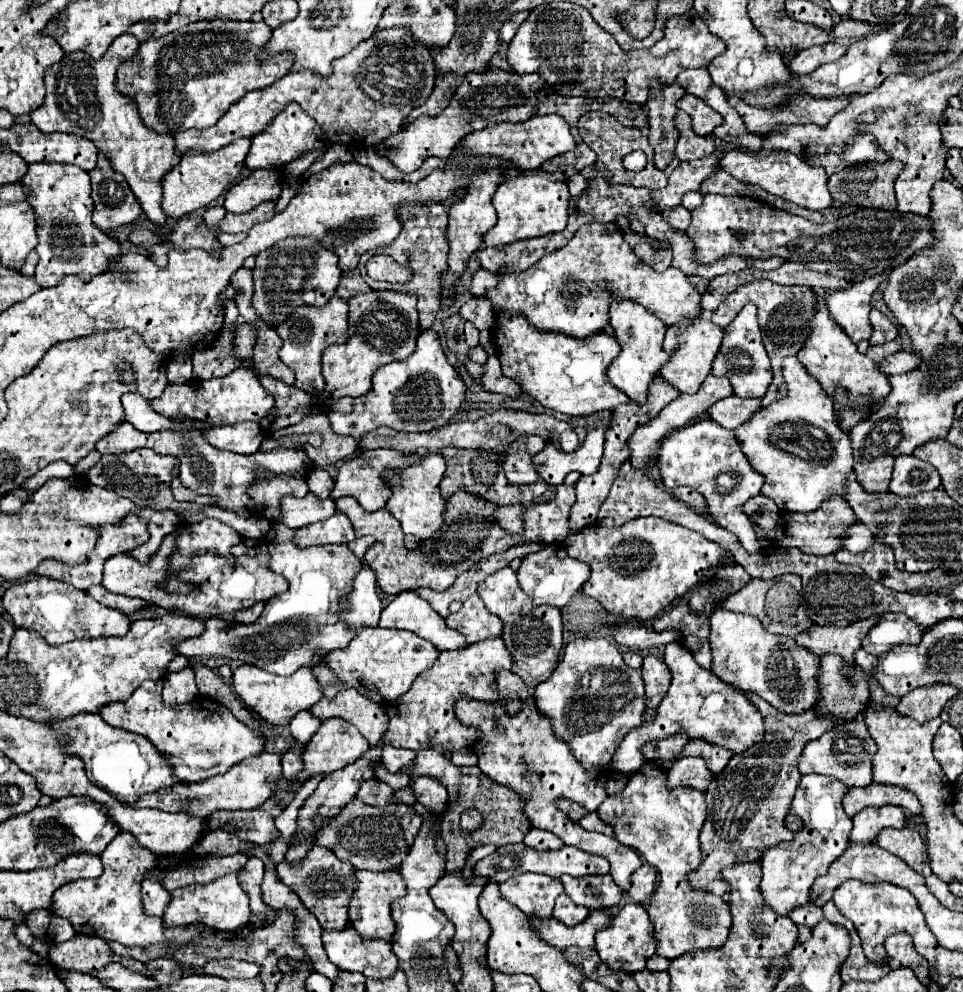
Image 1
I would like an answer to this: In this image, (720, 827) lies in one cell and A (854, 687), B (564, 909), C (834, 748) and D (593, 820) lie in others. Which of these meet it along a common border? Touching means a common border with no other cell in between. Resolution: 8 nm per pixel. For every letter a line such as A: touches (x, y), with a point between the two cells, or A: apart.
A: touches (825, 714)
B: apart
C: touches (810, 741)
D: apart

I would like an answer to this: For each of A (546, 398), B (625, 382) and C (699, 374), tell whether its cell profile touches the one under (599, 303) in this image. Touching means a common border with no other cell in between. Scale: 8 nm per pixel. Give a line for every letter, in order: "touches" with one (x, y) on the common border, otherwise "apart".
A: touches (546, 329)
B: touches (637, 303)
C: touches (685, 317)

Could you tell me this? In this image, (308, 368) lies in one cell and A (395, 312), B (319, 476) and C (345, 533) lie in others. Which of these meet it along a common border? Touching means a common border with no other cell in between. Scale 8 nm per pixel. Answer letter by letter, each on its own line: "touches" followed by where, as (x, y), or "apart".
A: touches (331, 344)
B: apart
C: apart

